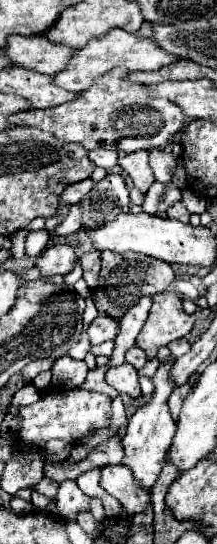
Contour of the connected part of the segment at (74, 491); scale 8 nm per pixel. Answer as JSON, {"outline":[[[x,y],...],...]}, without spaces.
{"outline":[[[63,481],[63,483],[59,483],[55,505],[57,505],[57,513],[63,519],[77,519],[79,513],[89,511],[89,501],[91,501],[91,497],[87,497],[77,487],[75,481]]]}

